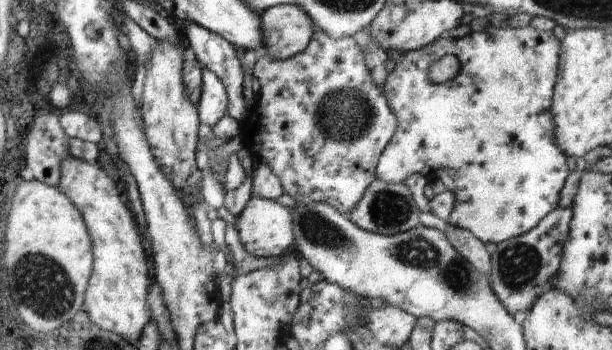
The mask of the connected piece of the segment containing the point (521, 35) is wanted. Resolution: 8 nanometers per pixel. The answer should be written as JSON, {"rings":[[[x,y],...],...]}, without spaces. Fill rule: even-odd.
{"rings":[[[489,24],[482,32],[470,32],[462,38],[438,38],[420,50],[404,53],[400,64],[396,65],[394,70],[388,73],[387,81],[382,88],[390,110],[396,115],[397,125],[390,142],[388,142],[386,148],[379,156],[375,170],[376,179],[386,183],[402,183],[410,177],[410,170],[412,172],[416,172],[416,170],[418,172],[420,170],[426,172],[426,166],[428,166],[432,176],[442,180],[446,190],[450,190],[456,196],[454,210],[452,210],[452,214],[447,220],[450,225],[469,230],[483,243],[494,242],[496,244],[531,231],[549,212],[559,206],[560,190],[562,190],[566,182],[566,177],[570,174],[566,163],[567,156],[558,148],[555,141],[555,126],[553,125],[551,111],[554,85],[559,73],[560,47],[561,42],[554,36],[552,31],[539,31],[530,25],[519,29],[511,27],[500,28]],[[444,55],[454,55],[459,60],[460,72],[456,78],[445,83],[434,83],[427,75],[428,67],[433,62],[440,60]]]}

